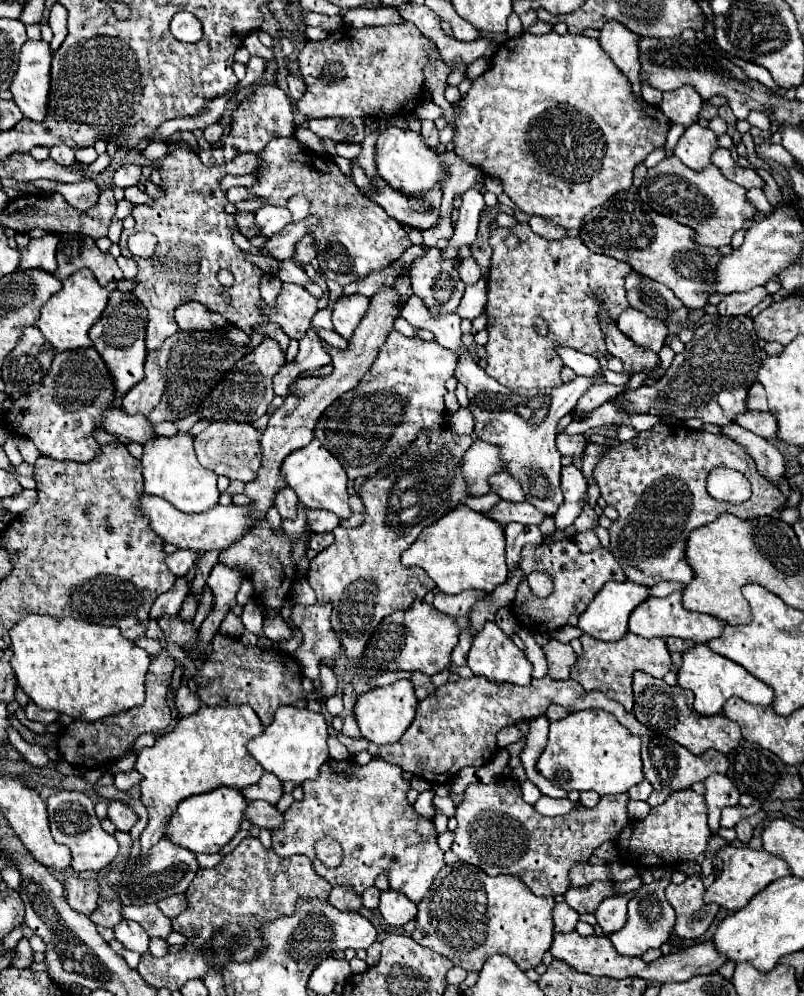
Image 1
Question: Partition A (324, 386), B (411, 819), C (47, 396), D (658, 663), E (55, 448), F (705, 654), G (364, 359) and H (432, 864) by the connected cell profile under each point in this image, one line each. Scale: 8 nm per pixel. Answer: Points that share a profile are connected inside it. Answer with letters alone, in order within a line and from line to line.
A G
B H
C E
D
F

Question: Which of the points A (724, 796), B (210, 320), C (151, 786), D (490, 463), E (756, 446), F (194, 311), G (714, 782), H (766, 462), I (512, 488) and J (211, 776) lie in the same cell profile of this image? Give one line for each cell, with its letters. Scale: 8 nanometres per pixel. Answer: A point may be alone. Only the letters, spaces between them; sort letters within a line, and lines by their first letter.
A G
B F
C J
D
E H
I

